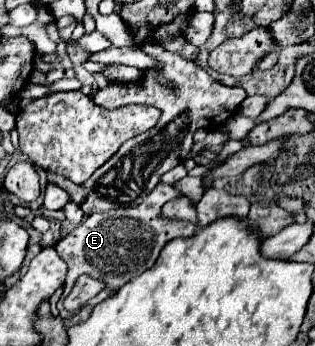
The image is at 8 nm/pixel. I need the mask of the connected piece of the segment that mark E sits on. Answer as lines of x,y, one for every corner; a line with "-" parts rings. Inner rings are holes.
159,184
153,188
153,192
147,196
145,202
141,202
135,208
115,208
109,212
99,212
87,216
69,236
57,242
55,250
65,258
69,266
69,274
63,286
63,295
68,295
75,284
75,280
81,274
91,274
95,278
101,278
107,288
92,298
88,304
95,307
99,302
107,298
113,290
119,290
129,280
137,278
145,270
149,270
163,246
177,238
177,236
191,236
195,232
195,224
191,222
177,222
177,220
163,220
159,216
161,206
173,198
177,198
179,192
173,186

